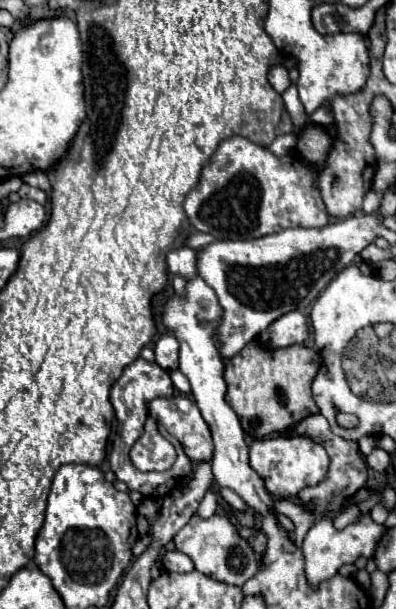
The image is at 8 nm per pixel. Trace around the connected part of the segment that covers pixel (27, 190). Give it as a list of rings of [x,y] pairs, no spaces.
[[[23,183],[23,185],[21,185],[21,189],[19,189],[17,193],[19,193],[21,197],[33,199],[33,201],[37,201],[37,203],[41,203],[41,205],[45,205],[45,203],[47,203],[47,197],[45,197],[45,193],[43,193],[41,189],[35,189],[35,187],[27,185],[27,183]]]

